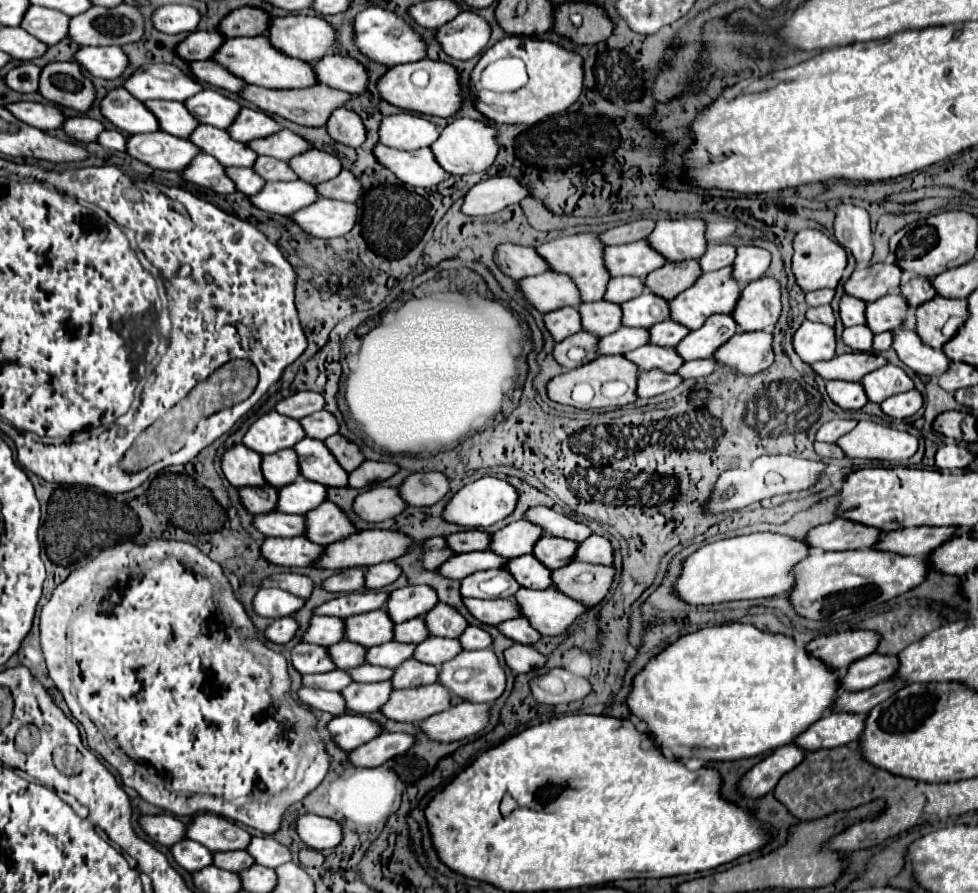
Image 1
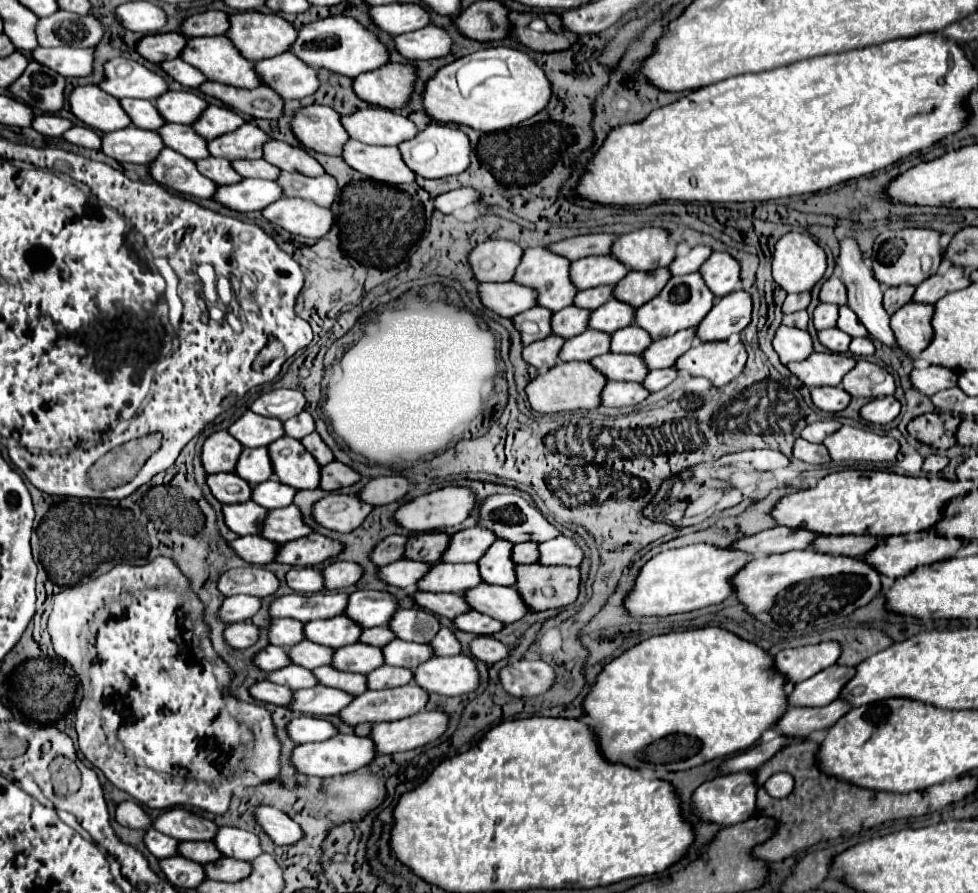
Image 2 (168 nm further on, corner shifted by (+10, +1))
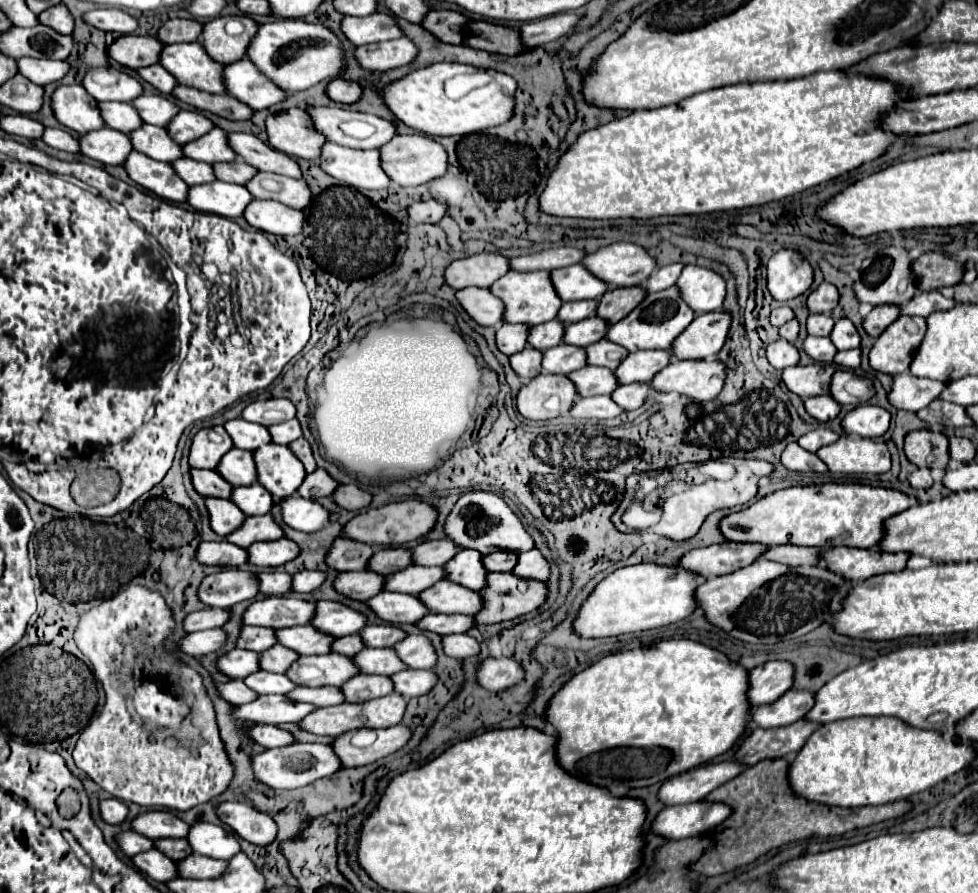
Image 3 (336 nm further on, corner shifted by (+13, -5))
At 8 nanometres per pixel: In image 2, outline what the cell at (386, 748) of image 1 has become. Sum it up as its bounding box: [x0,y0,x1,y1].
[290,733,374,777]

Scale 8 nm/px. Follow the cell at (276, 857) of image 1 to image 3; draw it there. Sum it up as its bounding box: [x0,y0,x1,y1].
[187,823,241,861]

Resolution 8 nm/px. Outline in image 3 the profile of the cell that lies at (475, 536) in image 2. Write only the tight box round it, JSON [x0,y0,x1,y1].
[413,539,459,565]

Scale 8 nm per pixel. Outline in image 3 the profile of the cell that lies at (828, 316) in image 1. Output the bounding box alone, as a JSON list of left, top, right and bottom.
[779,319,799,343]

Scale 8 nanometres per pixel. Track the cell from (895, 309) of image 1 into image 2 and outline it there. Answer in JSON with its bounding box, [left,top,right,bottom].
[836,307,866,337]

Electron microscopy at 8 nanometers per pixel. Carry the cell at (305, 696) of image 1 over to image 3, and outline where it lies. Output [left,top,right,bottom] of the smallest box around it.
[219,679,257,705]

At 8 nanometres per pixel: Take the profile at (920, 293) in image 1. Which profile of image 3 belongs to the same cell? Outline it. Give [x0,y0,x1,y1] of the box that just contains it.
[863,305,901,339]

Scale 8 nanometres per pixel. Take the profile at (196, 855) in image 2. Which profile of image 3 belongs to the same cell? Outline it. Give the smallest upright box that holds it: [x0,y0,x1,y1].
[155,839,191,863]

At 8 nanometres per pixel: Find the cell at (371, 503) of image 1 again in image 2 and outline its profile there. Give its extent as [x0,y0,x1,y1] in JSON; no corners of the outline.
[312,493,372,533]

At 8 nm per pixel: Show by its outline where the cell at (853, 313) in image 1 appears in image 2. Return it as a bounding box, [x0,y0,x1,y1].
[812,303,838,331]

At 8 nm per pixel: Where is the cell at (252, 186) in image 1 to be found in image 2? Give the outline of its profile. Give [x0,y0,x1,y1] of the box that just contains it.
[196,157,242,185]

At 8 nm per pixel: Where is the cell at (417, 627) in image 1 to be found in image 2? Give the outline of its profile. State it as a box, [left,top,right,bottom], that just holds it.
[360,625,394,647]

